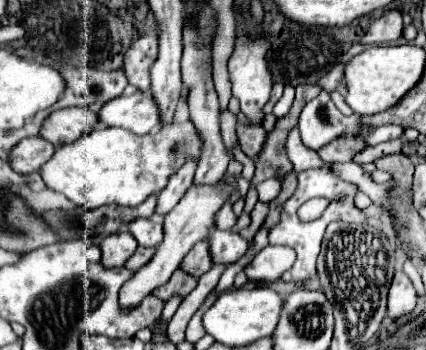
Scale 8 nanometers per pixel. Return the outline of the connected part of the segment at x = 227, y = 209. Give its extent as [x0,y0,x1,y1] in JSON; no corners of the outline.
[212,202,236,230]

